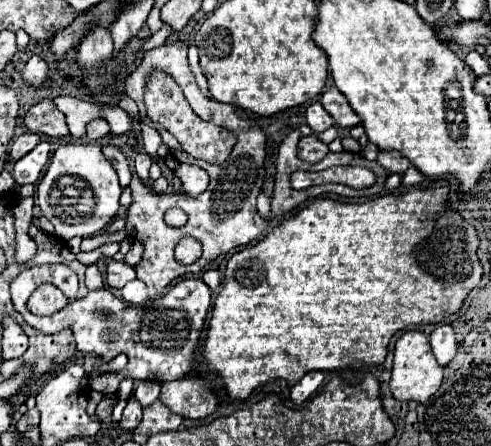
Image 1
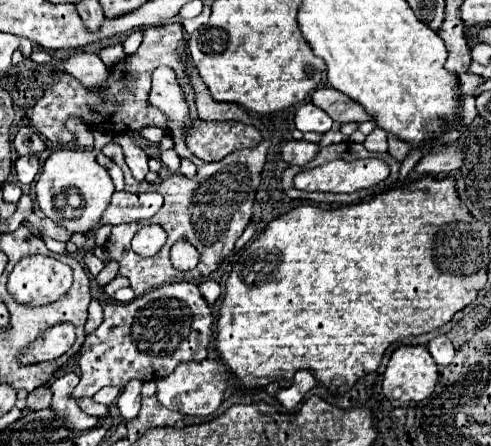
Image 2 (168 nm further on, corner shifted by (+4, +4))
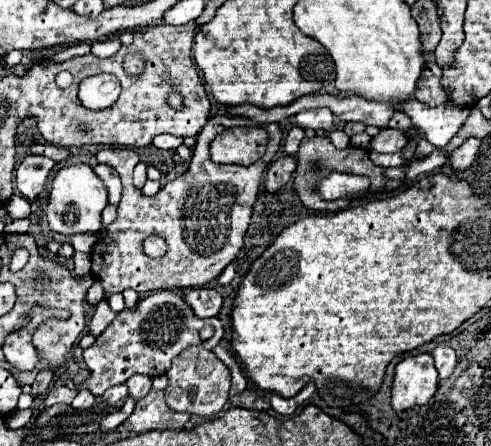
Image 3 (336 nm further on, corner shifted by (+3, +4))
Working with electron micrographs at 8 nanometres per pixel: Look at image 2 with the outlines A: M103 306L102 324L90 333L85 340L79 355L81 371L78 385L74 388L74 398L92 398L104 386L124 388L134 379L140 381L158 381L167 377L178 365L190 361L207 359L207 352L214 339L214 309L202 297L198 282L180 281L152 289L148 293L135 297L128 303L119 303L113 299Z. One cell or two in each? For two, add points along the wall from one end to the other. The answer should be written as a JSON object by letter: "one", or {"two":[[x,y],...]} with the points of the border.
{"A":"one"}

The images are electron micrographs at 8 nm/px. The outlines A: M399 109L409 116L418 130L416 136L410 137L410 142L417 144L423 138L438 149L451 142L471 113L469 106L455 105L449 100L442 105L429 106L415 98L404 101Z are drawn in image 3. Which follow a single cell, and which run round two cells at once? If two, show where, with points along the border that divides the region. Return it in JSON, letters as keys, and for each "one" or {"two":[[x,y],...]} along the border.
{"A":"one"}

